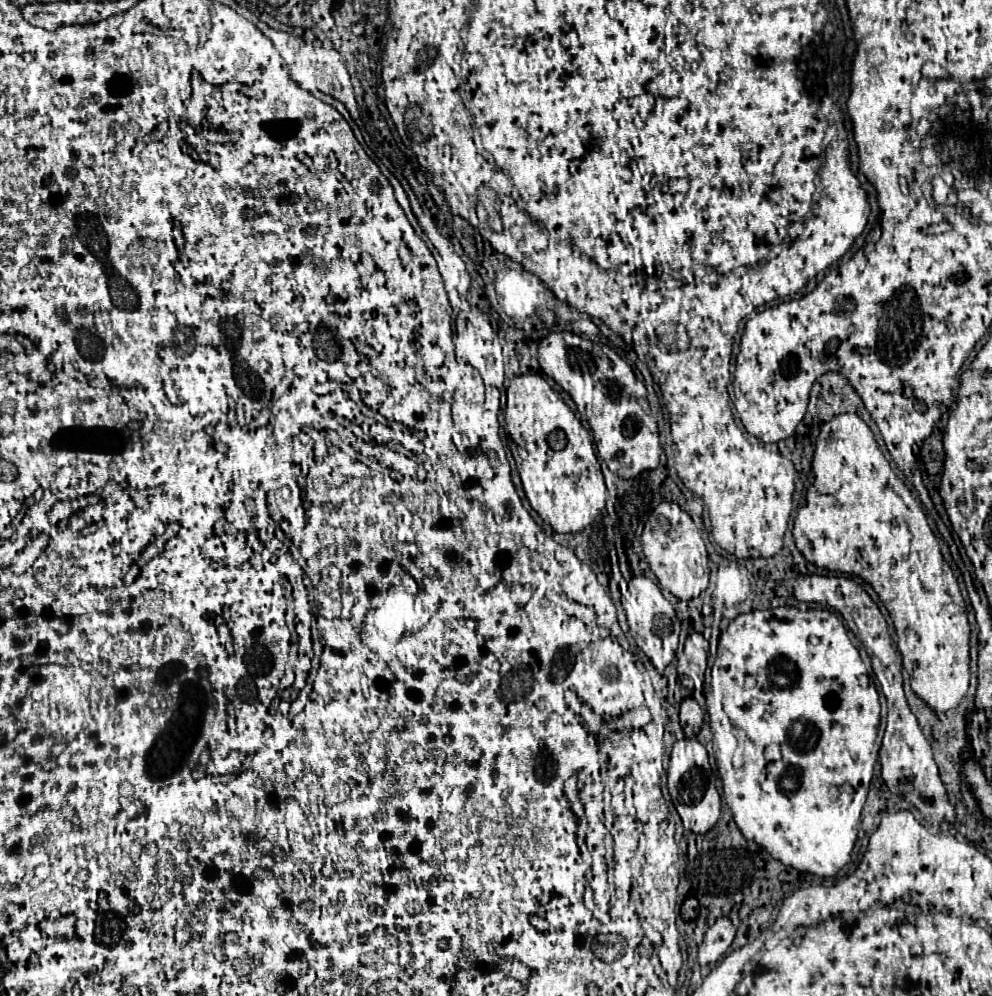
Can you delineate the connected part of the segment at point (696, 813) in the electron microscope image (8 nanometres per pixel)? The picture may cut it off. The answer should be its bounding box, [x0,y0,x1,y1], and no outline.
[668,738,720,834]

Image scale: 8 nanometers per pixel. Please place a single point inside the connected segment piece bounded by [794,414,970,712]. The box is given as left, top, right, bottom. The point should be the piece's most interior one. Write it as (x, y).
(859, 518)

